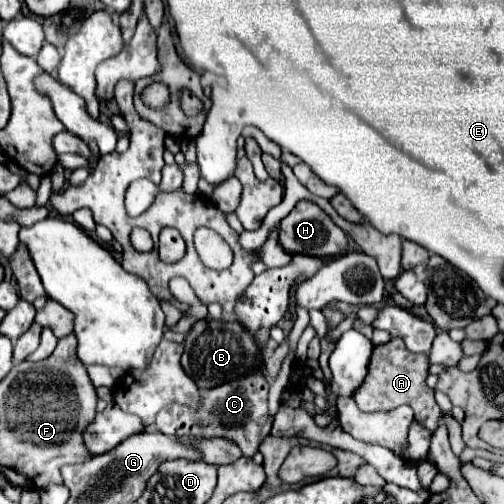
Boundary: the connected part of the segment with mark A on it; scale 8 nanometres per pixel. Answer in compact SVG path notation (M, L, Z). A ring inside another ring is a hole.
M392 338L388 344L374 348L372 360L368 366L368 376L362 382L362 386L354 392L354 400L363 412L392 410L394 406L408 404L414 410L414 418L422 426L426 426L428 430L436 430L440 426L442 410L434 400L434 390L428 388L428 384L426 384L428 368L430 368L428 354L412 354L406 350L402 340Z

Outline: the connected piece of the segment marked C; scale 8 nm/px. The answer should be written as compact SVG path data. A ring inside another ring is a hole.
M260 366L234 382L210 388L206 396L200 400L198 408L174 404L162 410L156 420L156 430L160 430L166 436L226 438L238 444L242 454L248 458L258 452L258 446L270 434L270 428L272 428L272 416L268 414L268 380Z

